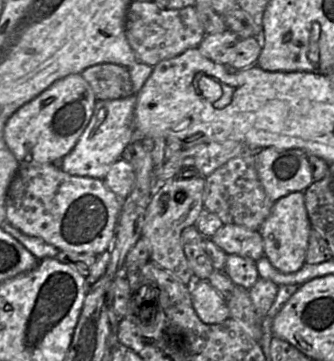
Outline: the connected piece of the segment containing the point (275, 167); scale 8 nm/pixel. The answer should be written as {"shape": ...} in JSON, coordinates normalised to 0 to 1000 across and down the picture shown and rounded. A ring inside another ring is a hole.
{"shape":[[[799,407],[760,432],[775,499],[817,560],[877,532],[913,529],[940,501],[922,429],[901,413]]]}

